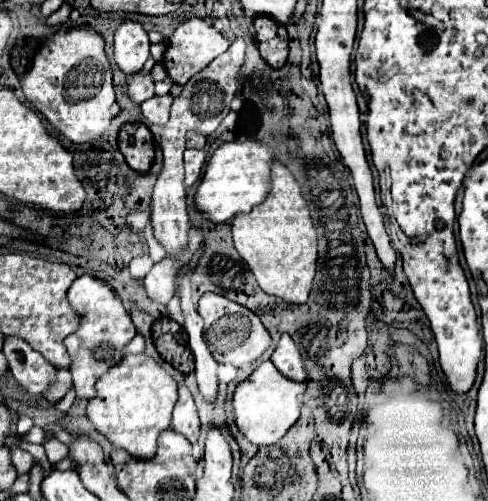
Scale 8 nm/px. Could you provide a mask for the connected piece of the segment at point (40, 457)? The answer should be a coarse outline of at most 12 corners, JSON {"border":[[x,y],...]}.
{"border":[[21,443],[44,469],[51,470],[43,445]]}

